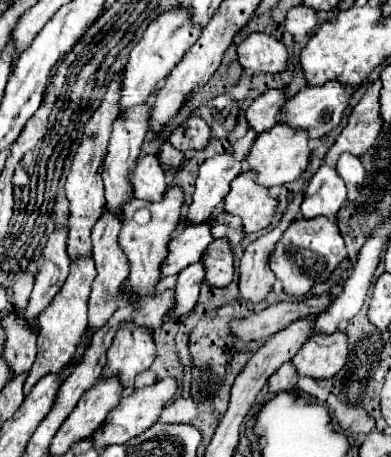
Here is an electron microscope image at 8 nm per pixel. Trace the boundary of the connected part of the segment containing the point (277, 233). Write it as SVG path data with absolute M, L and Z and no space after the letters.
M302 193L294 197L280 225L276 225L270 233L258 237L254 243L246 247L244 257L240 261L240 297L242 299L260 303L272 291L276 277L272 269L268 267L268 257L274 251L274 243L282 237L284 229L292 223L292 217L300 211L300 203L302 203Z

